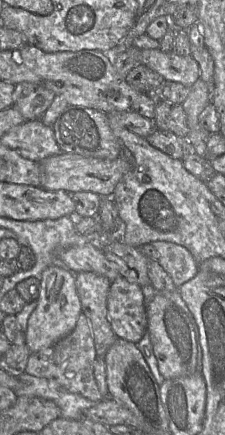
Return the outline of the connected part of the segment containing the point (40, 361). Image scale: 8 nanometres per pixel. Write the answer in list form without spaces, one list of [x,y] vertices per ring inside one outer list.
[[[82,313],[78,317],[75,329],[70,334],[53,346],[30,354],[25,373],[37,378],[54,379],[67,391],[99,402],[105,397],[100,392],[94,377],[93,365],[96,358],[92,328],[89,320]]]

